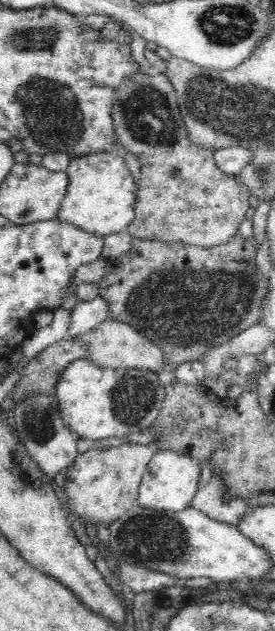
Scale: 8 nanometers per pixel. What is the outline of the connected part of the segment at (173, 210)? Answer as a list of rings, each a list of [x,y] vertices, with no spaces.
[[[152,71],[134,73],[114,91],[114,136],[141,162],[136,218],[127,230],[133,238],[164,238],[211,248],[238,232],[251,194],[240,174],[224,172],[216,164],[216,149],[197,145],[190,138],[179,104],[170,79]]]

